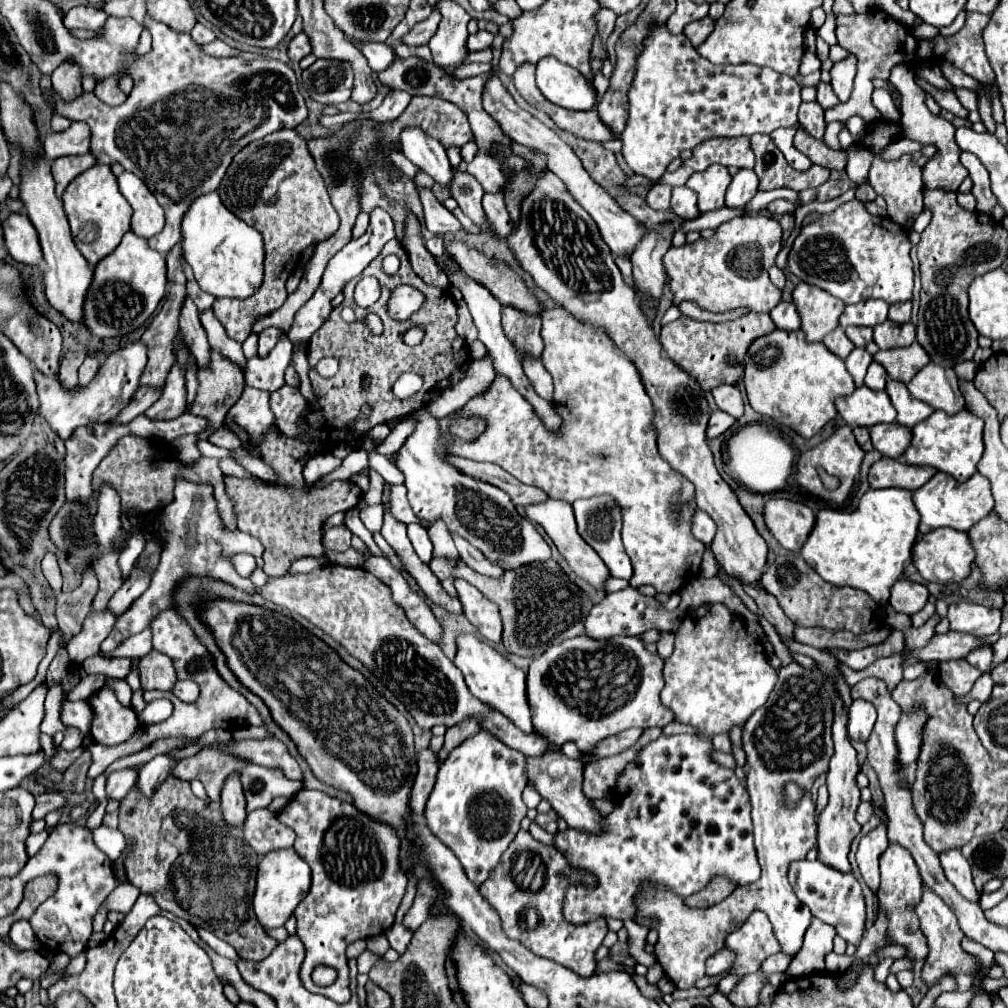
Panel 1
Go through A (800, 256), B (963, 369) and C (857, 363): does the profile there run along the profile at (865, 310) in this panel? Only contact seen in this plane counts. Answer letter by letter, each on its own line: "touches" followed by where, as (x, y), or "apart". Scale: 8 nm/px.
A: touches (868, 299)
B: apart
C: apart

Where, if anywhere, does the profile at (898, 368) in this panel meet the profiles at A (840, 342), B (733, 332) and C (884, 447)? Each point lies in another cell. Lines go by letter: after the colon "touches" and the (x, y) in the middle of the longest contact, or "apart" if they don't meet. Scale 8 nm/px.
A: apart
B: apart
C: apart

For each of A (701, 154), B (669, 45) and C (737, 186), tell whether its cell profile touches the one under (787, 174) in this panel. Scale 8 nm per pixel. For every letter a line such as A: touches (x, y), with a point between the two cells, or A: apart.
A: touches (752, 152)
B: touches (760, 133)
C: touches (757, 177)

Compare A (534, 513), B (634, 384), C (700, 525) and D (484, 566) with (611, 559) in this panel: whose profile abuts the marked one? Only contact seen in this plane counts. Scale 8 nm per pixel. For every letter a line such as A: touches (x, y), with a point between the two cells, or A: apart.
A: touches (587, 542)
B: touches (621, 524)
C: apart
D: apart

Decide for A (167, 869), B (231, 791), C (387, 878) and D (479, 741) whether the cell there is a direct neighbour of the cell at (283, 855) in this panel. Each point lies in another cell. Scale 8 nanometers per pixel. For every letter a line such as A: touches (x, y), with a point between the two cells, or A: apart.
A: touches (253, 896)
B: apart
C: touches (311, 875)
D: apart

